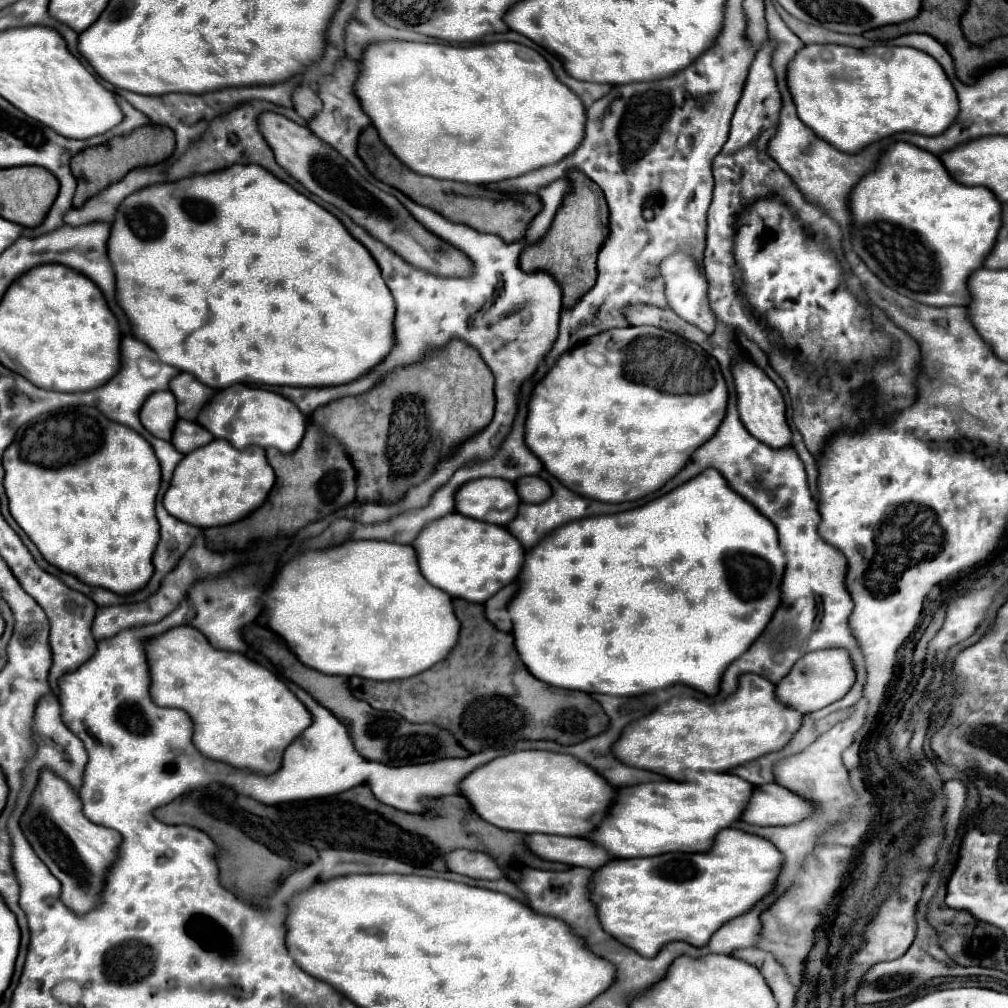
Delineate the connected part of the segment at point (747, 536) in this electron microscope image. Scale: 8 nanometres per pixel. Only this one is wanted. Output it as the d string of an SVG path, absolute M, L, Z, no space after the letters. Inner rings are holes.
M705 469L685 485L639 509L631 509L617 515L589 517L583 521L573 521L571 525L563 525L563 529L555 529L555 533L551 533L547 541L539 541L539 545L531 549L531 553L525 553L523 573L517 579L523 581L523 589L519 589L519 597L511 601L515 647L531 675L553 687L585 693L605 693L617 697L635 697L683 683L713 697L719 693L719 683L725 669L741 653L745 653L745 649L749 649L749 645L765 631L765 627L773 619L781 603L779 585L783 581L783 573L785 555L779 547L775 525L767 517L763 517L749 501L739 497L739 493L733 493L733 489L729 489L727 481L717 469Z

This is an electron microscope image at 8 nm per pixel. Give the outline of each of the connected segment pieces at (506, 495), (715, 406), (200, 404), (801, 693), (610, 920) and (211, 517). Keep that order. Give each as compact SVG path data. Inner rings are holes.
M487 477L463 485L455 509L465 517L505 527L517 517L519 505L521 499L513 483Z
M625 327L625 329L609 329L605 333L599 333L591 337L587 343L571 349L571 353L563 353L559 361L553 365L553 369L545 375L543 381L539 381L533 389L531 401L529 401L529 415L527 415L527 445L535 449L535 455L543 461L545 469L563 481L569 489L575 489L575 493L583 493L583 497L591 497L595 501L605 501L605 503L623 503L623 501L635 501L641 499L649 493L655 493L659 487L663 487L669 479L673 479L689 461L689 455L709 441L715 431L719 429L723 417L727 411L727 385L721 375L719 363L715 357L705 353L697 343L691 343L683 337L677 337L675 333L657 329L657 327ZM587 353L599 353L603 355L603 365L593 365L585 359Z
M179 373L175 381L171 381L171 393L177 397L177 413L181 419L195 421L199 411L211 401L215 389L209 389L189 373Z
M819 649L803 655L793 665L789 675L779 681L775 693L783 703L793 705L793 709L799 709L801 713L813 713L843 699L855 685L855 679L855 667L847 649Z
M731 827L719 833L719 841L715 841L711 853L665 853L663 857L643 857L635 861L619 859L615 865L607 865L607 869L595 873L595 881L591 881L591 885L595 885L591 897L595 897L595 903L599 905L599 919L609 935L631 945L631 949L643 957L655 957L673 941L705 947L719 927L753 909L753 905L775 889L781 867L783 855L771 841Z
M213 439L211 445L195 449L195 453L187 453L187 457L183 457L173 473L163 505L173 517L179 517L179 521L187 521L199 529L221 527L259 509L273 483L275 473L267 463L263 449L247 449L247 453L239 453L237 449L231 449L227 441Z

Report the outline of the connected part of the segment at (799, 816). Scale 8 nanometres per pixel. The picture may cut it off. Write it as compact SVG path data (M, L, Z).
M771 783L755 787L751 809L743 813L743 821L751 825L795 825L815 813L817 805L777 783Z

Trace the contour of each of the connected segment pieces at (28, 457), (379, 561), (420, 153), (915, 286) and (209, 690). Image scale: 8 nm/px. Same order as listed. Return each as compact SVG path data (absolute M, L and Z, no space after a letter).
M69 407L69 409L61 409L53 415L49 415L41 423L19 429L19 433L15 435L15 441L3 453L3 467L5 467L5 491L9 497L9 511L11 511L13 519L17 521L17 525L37 545L37 549L41 551L41 555L45 557L47 563L59 567L61 571L65 571L69 575L75 575L79 581L83 581L91 587L103 587L117 595L127 595L127 593L139 591L149 583L149 579L153 575L151 557L155 553L155 545L159 543L155 497L157 497L157 491L161 485L161 469L159 469L159 461L155 461L155 453L153 453L151 445L147 445L147 441L143 437L139 437L139 433L135 433L133 429L127 429L125 425L105 419L103 413L99 413L99 409L95 409L95 407Z
M349 541L347 545L337 545L337 547L319 551L319 553L305 551L301 555L297 555L293 561L289 561L281 569L281 573L267 587L263 609L271 609L269 627L287 641L289 649L293 653L297 653L299 661L311 669L325 673L325 675L345 675L345 677L357 675L357 677L375 679L375 681L407 679L407 677L419 675L419 673L431 669L433 665L441 663L453 651L453 647L457 645L457 639L459 639L459 619L455 615L451 595L447 595L445 591L441 591L425 581L425 577L419 571L419 565L417 565L417 553L411 545L399 545L399 543L389 543L389 541Z
M393 41L383 45L371 45L371 49L363 53L359 85L355 85L355 93L359 93L359 101L363 101L363 111L371 117L371 123L379 129L379 135L383 137L385 145L389 145L389 149L401 159L401 163L405 163L411 171L419 175L429 175L435 179L449 179L449 181L467 179L467 183L471 185L487 185L487 183L499 183L505 179L515 179L535 169L559 163L561 159L571 155L585 137L587 117L585 117L585 107L581 99L555 77L551 65L545 61L543 55L519 43L501 41L501 43L479 45L479 47L451 47L451 45L439 45L439 43Z
M891 143L883 153L883 165L859 181L851 195L853 215L853 249L867 263L867 267L897 293L933 307L969 305L971 293L967 289L969 275L983 265L995 247L1001 229L1001 203L983 187L967 187L957 183L941 159L911 143Z
M181 625L163 635L157 635L147 643L147 657L153 677L153 701L161 707L179 707L191 715L195 723L193 743L209 759L223 761L237 769L249 769L259 775L273 775L279 771L285 749L311 725L311 713L275 673L251 661L243 653L211 647L207 637L199 629Z

